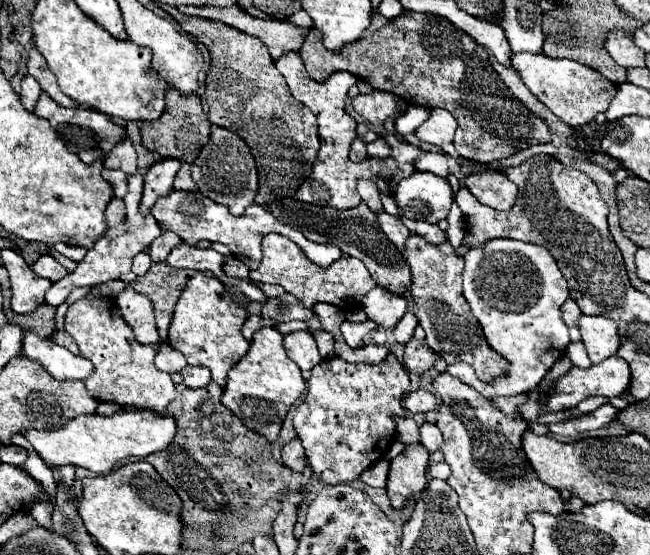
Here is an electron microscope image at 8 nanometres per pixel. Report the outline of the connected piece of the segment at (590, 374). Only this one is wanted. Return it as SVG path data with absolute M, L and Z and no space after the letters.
M610 356L600 364L592 364L590 368L572 366L564 376L560 376L554 382L554 386L550 390L546 390L546 394L540 392L540 386L534 386L532 390L528 390L526 392L528 398L522 406L518 406L518 414L526 422L536 422L542 412L558 412L558 410L574 408L578 402L582 402L588 396L606 396L606 398L620 396L620 394L624 394L628 384L630 384L630 370L628 370L628 364L620 356Z

